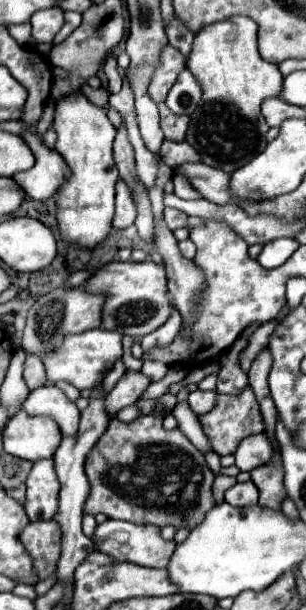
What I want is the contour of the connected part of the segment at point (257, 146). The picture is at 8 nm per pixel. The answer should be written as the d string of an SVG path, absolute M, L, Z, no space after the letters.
M231 16L207 24L195 32L193 48L187 58L187 68L201 82L203 98L191 114L185 140L203 156L205 164L229 174L239 166L245 166L267 146L265 134L269 126L265 124L259 106L265 98L279 96L283 84L277 64L267 62L259 54L257 32L257 22L247 16Z

